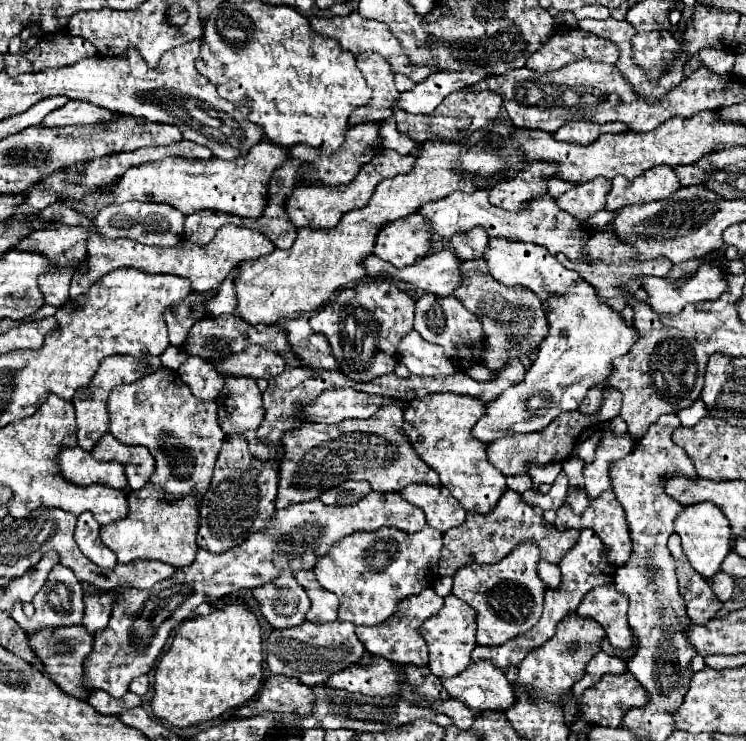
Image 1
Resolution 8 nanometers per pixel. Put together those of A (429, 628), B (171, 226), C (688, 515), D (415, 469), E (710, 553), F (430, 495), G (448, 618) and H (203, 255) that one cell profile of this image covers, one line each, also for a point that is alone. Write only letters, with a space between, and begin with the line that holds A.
A G
B
C E
D
F
H

